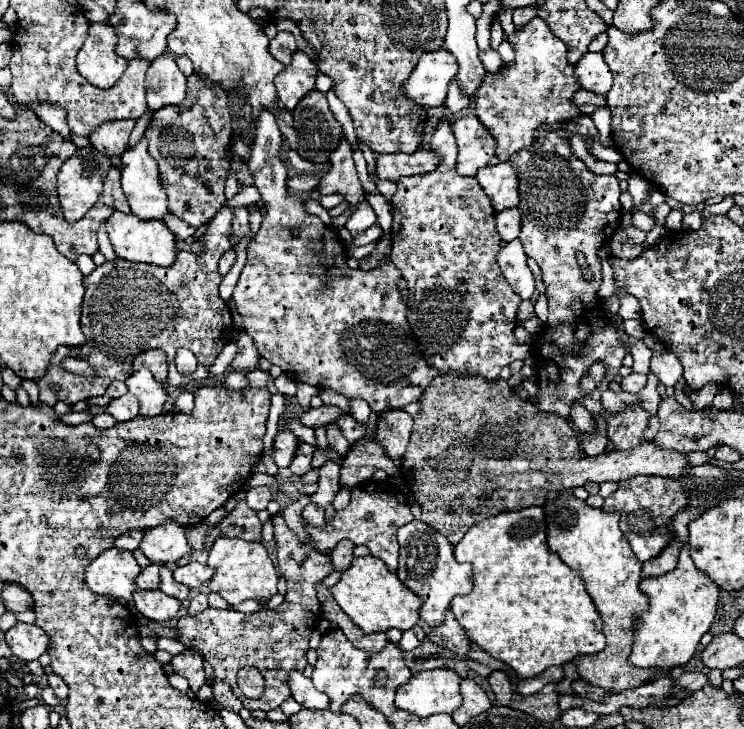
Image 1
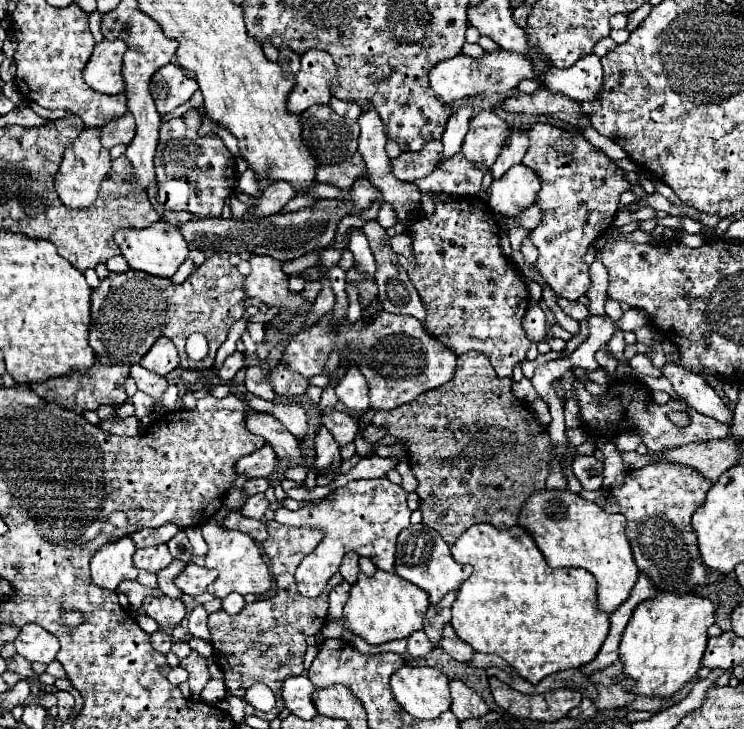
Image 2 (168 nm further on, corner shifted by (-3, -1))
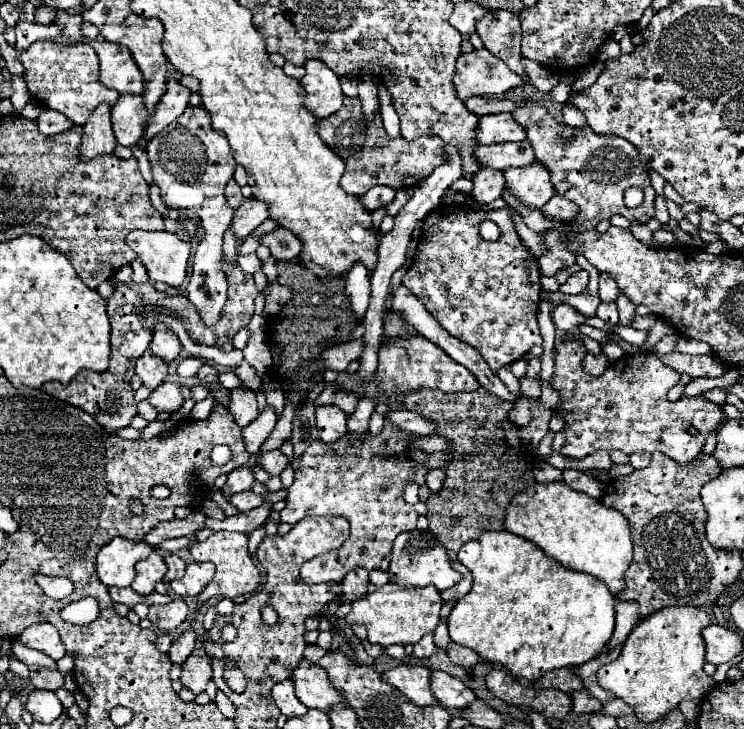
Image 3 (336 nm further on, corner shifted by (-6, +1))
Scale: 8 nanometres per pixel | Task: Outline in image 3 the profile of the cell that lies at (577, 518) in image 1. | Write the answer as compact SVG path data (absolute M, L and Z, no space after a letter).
M564 481L534 483L520 491L506 509L504 529L536 543L558 563L598 577L608 585L612 595L624 589L624 571L632 559L628 519L590 495L570 489Z

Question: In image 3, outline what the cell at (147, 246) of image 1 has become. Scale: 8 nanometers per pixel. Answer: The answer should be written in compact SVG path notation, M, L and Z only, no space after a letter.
M132 231L126 243L144 263L150 281L180 287L186 279L190 245L168 231Z

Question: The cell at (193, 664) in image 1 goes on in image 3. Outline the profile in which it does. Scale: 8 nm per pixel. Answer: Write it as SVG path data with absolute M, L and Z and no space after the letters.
M196 647L192 655L182 663L182 675L180 681L184 687L188 687L194 695L202 693L212 679L212 667L206 651L202 647Z

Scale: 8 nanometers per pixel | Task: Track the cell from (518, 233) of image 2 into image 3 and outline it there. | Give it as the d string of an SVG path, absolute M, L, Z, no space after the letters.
M540 163L506 169L504 177L508 191L512 191L522 203L530 207L542 207L556 195L550 181L550 173Z

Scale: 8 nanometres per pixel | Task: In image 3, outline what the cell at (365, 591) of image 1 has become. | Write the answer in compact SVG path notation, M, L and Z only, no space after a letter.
M386 583L382 587L368 585L368 595L352 603L352 611L346 617L348 623L364 623L368 629L368 641L388 647L392 643L408 645L418 643L418 639L426 633L432 633L440 621L442 597L436 587L418 587L418 589L402 589L396 583Z

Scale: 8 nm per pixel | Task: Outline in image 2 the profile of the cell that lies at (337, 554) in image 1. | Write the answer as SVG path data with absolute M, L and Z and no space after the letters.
M347 553L347 557L343 557L341 563L341 575L347 583L355 583L357 581L357 573L359 573L359 555L357 553Z

